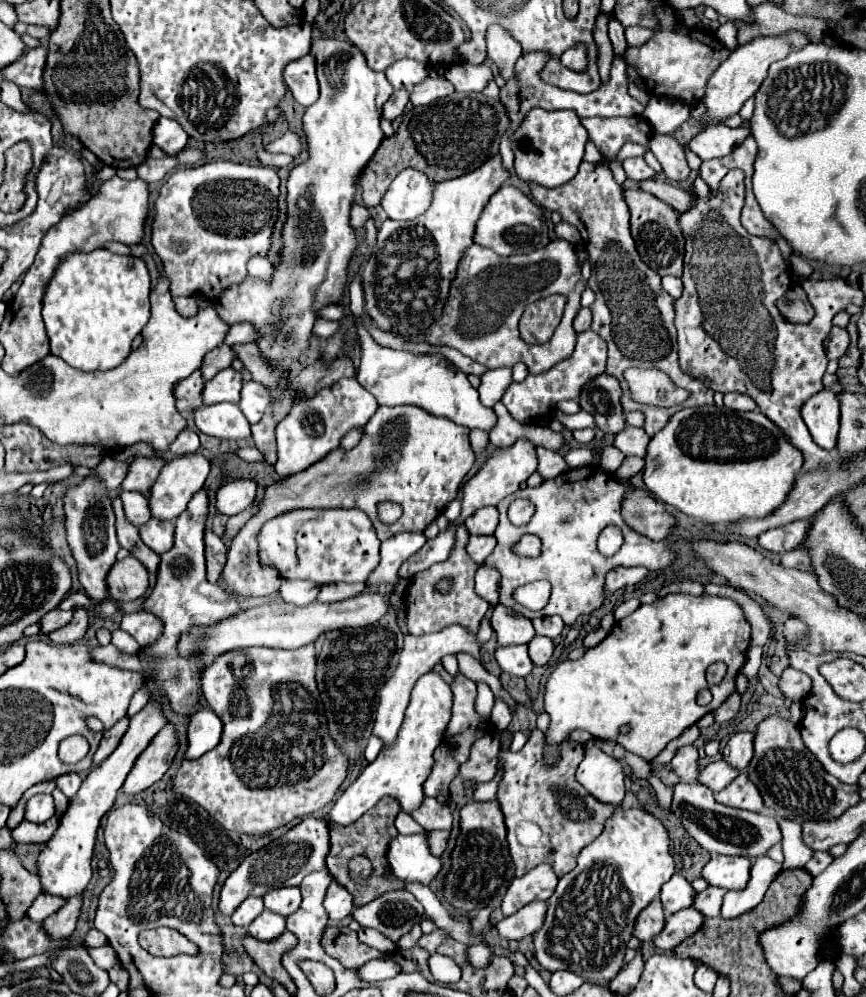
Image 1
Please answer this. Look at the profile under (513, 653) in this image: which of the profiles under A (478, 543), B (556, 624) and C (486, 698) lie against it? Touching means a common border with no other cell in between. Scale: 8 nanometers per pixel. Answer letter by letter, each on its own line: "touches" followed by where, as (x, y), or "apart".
A: apart
B: apart
C: apart

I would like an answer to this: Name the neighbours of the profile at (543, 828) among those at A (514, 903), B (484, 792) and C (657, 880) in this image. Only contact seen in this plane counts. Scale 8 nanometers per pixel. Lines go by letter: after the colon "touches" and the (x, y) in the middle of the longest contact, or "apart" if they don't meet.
A: touches (537, 866)
B: touches (500, 779)
C: touches (589, 843)

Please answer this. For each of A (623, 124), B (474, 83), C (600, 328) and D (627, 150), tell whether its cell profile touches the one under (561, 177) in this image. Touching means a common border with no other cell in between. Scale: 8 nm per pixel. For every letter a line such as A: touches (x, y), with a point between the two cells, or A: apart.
A: touches (585, 129)
B: apart
C: touches (558, 185)
D: apart

